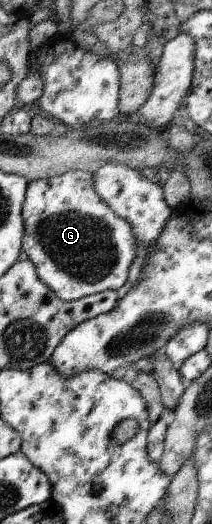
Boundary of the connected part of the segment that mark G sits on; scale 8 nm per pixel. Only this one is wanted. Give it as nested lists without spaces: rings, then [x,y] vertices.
[[[83,168],[31,181],[23,205],[23,218],[25,258],[36,266],[38,277],[59,298],[65,301],[77,301],[104,290],[117,290],[127,282],[129,266],[137,256],[138,235],[134,234],[132,224],[126,218],[119,216],[98,193],[91,171]]]

